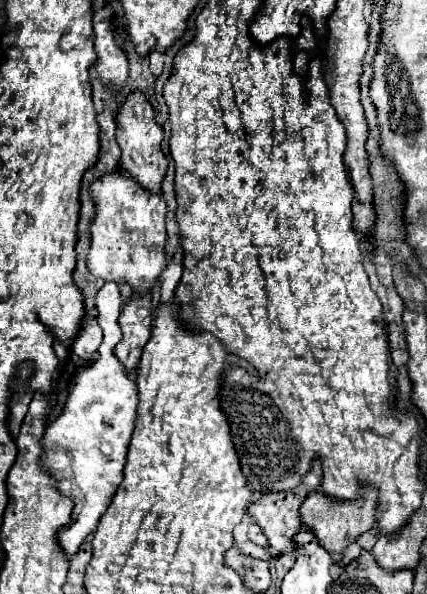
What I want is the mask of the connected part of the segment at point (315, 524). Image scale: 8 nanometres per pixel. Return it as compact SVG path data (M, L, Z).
M368 486L360 498L356 500L332 500L328 498L322 490L314 490L308 494L308 498L302 502L300 508L300 516L302 516L302 524L312 526L314 534L318 536L320 544L324 544L324 548L330 550L334 562L338 564L342 558L344 548L358 540L358 536L362 536L364 532L368 532L374 524L376 524L376 498L378 498L378 490Z

